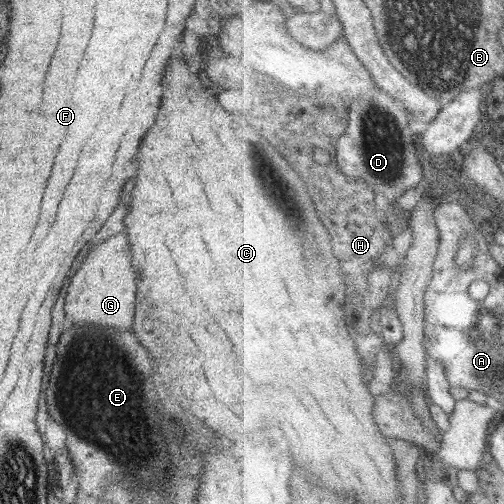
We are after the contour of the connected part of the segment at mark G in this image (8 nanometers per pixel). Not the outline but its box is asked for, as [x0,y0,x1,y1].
[66,231,138,330]

